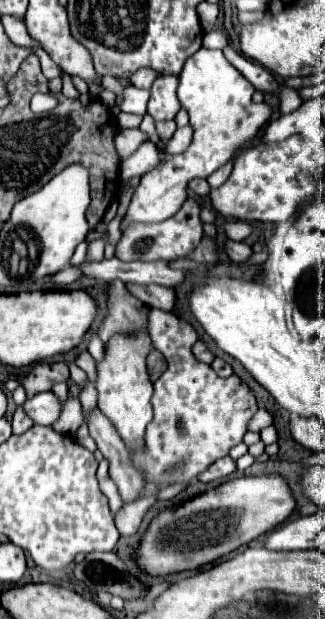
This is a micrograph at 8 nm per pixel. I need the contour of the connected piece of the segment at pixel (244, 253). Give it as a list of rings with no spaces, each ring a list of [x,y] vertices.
[[[232,239],[224,241],[224,251],[228,253],[228,257],[232,261],[246,261],[250,257],[250,253],[252,253],[252,249],[246,243],[236,243]]]

